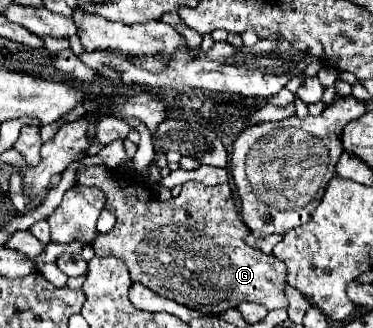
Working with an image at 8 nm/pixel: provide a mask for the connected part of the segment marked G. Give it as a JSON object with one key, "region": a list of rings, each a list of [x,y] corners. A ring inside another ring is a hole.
{"region":[[[91,166],[91,168],[79,168],[77,170],[77,180],[75,184],[81,184],[81,186],[89,186],[89,188],[99,188],[103,190],[105,194],[105,208],[111,210],[117,218],[113,230],[109,230],[107,234],[99,234],[95,238],[95,242],[91,244],[95,248],[95,256],[113,256],[113,258],[119,258],[127,264],[129,268],[129,274],[131,274],[131,280],[133,282],[139,282],[143,286],[147,286],[151,292],[159,294],[159,296],[165,296],[165,298],[171,298],[175,300],[177,304],[183,304],[187,308],[193,308],[193,310],[199,310],[199,312],[225,312],[229,308],[235,308],[239,302],[253,302],[253,304],[261,304],[265,306],[267,310],[279,310],[279,308],[287,308],[287,298],[285,298],[285,264],[277,258],[277,256],[267,256],[263,254],[259,248],[253,248],[245,242],[247,234],[249,234],[249,228],[241,222],[239,218],[239,212],[237,212],[237,206],[235,206],[235,200],[233,200],[233,192],[231,192],[231,186],[229,184],[219,184],[219,186],[203,186],[199,182],[187,182],[183,184],[183,190],[177,198],[171,198],[167,202],[159,200],[153,192],[151,192],[151,186],[149,182],[145,180],[139,180],[139,178],[125,178],[129,176],[129,170],[111,170],[107,166]]]}

